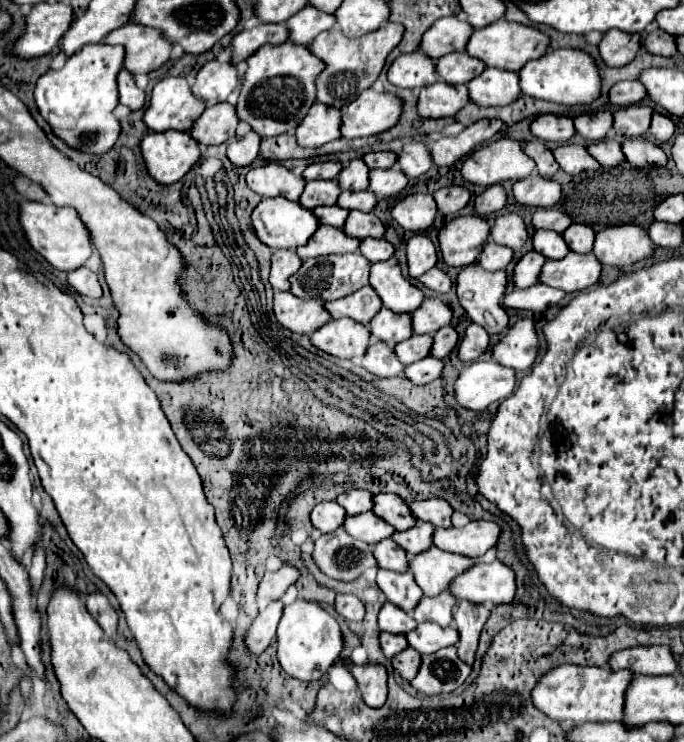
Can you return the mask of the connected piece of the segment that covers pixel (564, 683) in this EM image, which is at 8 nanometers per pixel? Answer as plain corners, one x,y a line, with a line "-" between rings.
563,664
547,672
533,690
533,704
559,722
613,722
623,718
623,692
631,684
633,672
603,666

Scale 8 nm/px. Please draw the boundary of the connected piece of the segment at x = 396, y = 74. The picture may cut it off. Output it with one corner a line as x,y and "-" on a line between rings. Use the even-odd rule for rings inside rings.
419,50
395,58
395,62
389,66
387,76
391,84
411,90
437,82
435,62
429,56
423,56
423,52

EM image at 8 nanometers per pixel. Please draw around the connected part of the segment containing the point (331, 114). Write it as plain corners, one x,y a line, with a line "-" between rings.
315,102
303,122
297,126
299,146
317,148
331,140
341,138
341,108
331,108
329,104

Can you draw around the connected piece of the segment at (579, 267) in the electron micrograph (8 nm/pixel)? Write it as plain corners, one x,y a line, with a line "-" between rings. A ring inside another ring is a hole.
569,252
561,260
547,260
539,282
553,288
561,288
565,292
577,292
597,284
599,274
601,264
593,252
587,254

